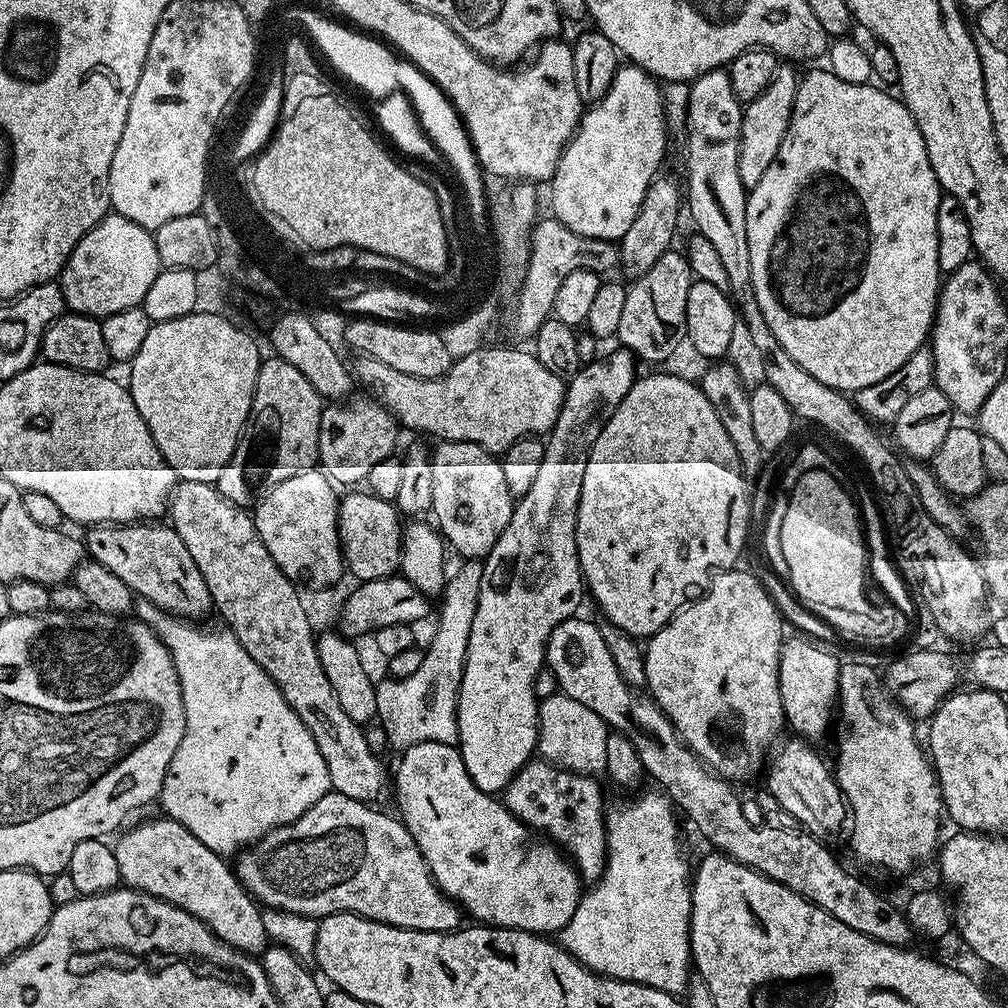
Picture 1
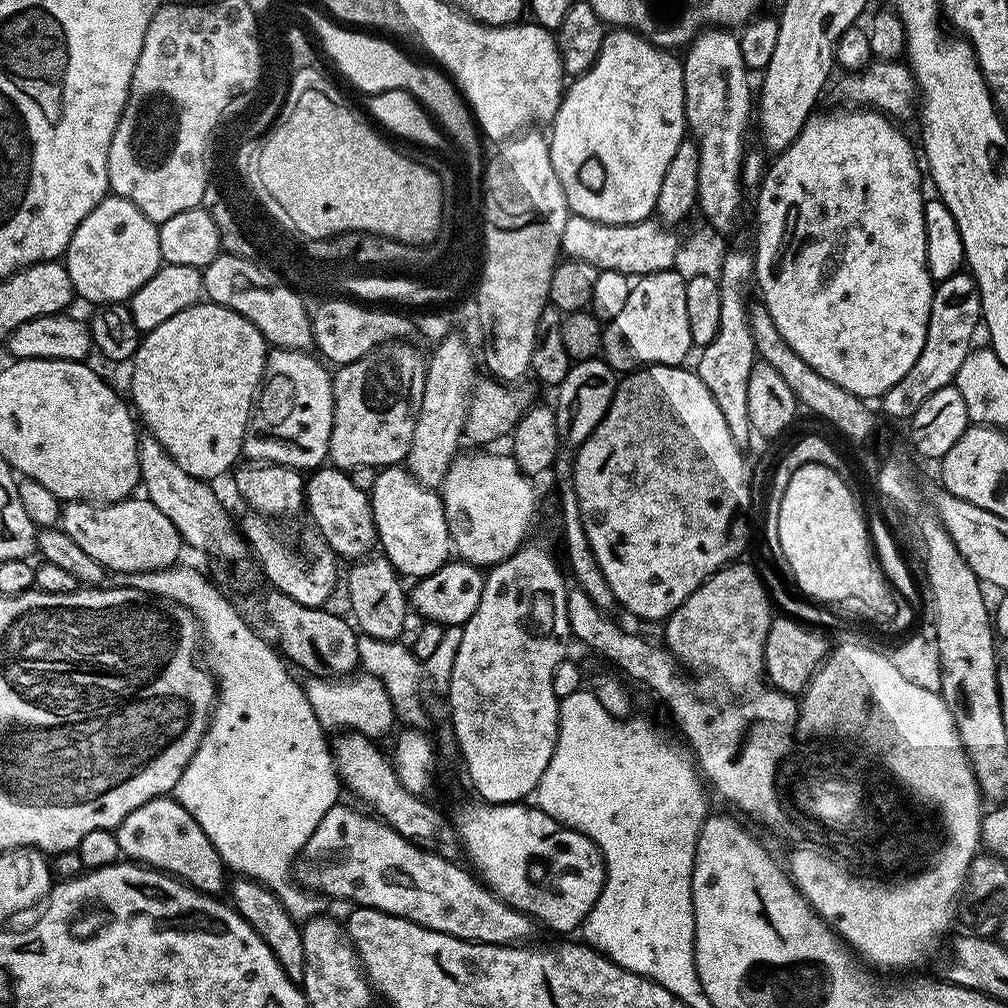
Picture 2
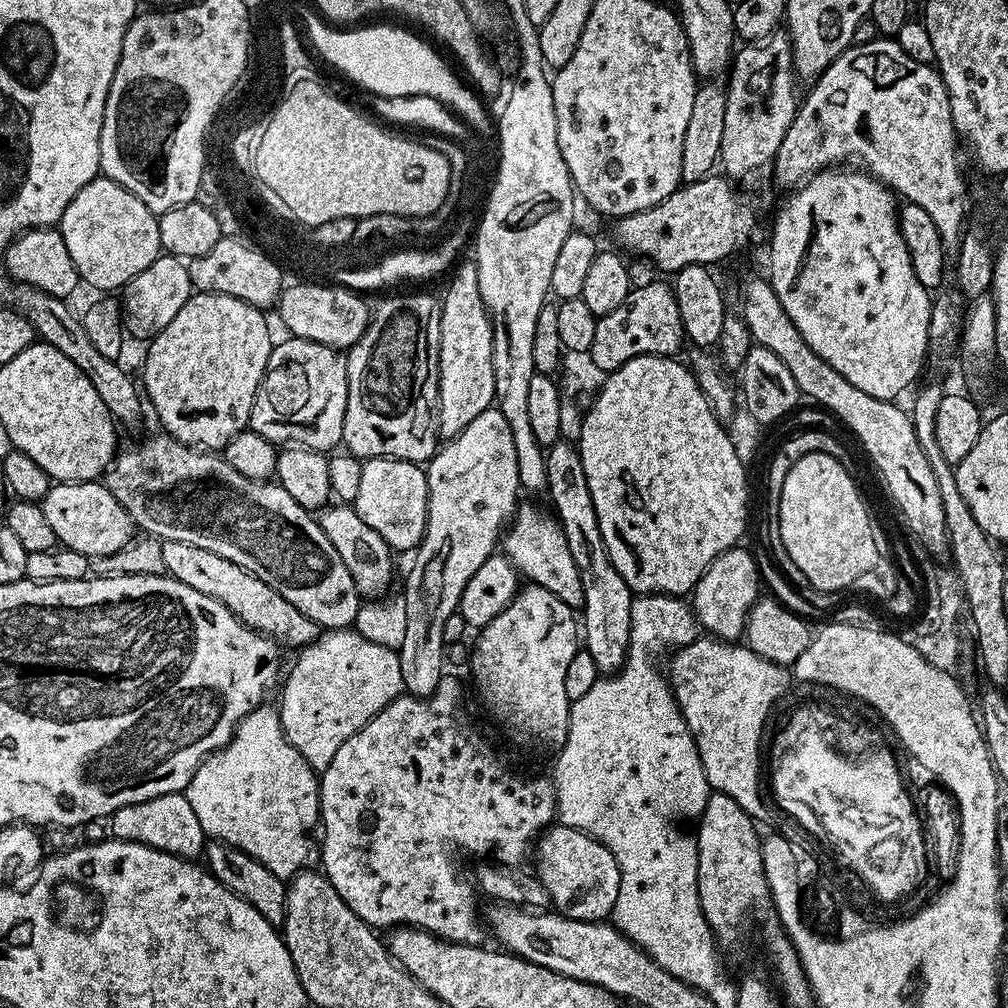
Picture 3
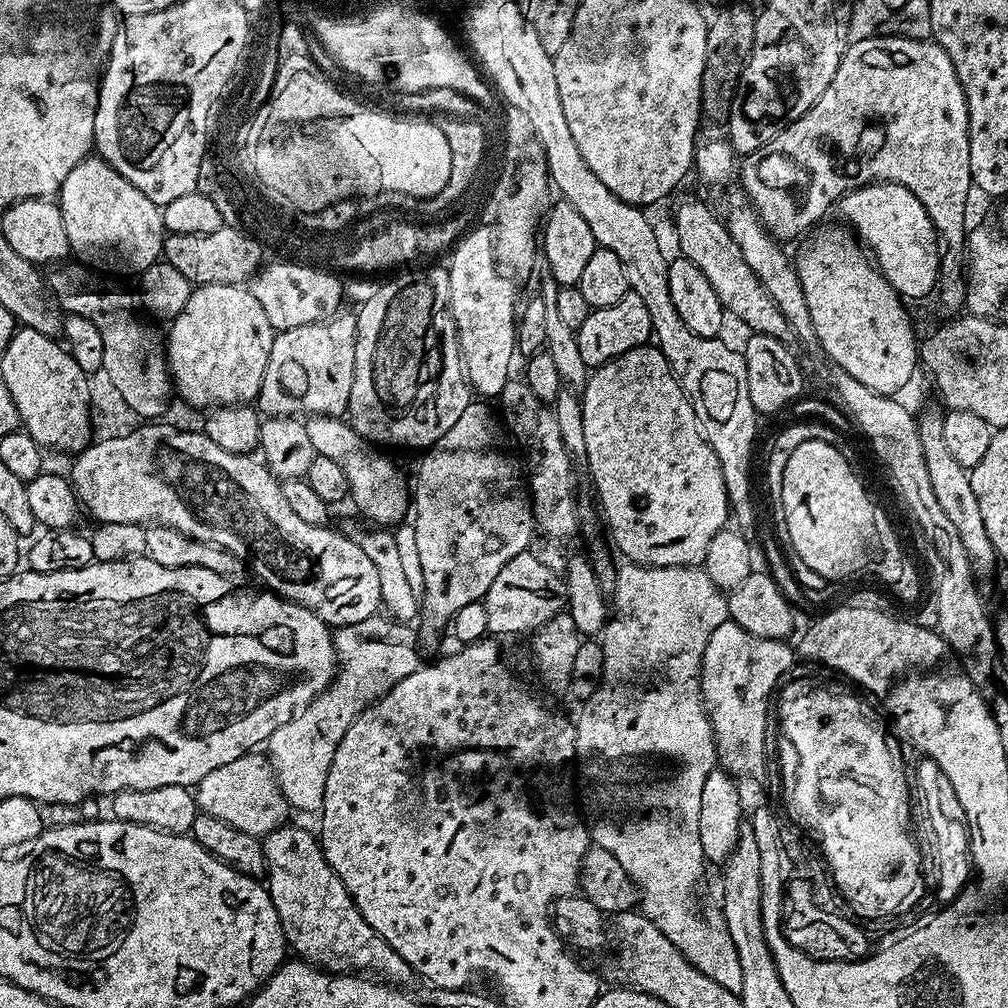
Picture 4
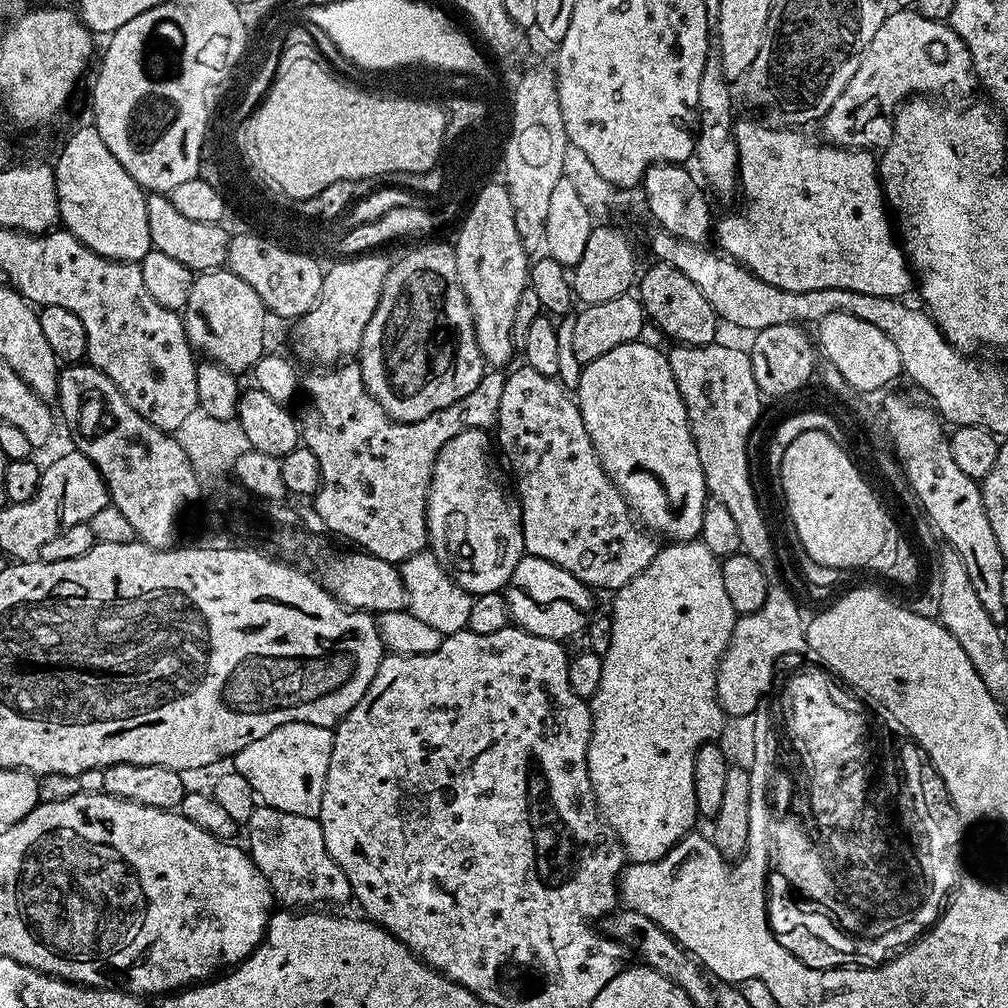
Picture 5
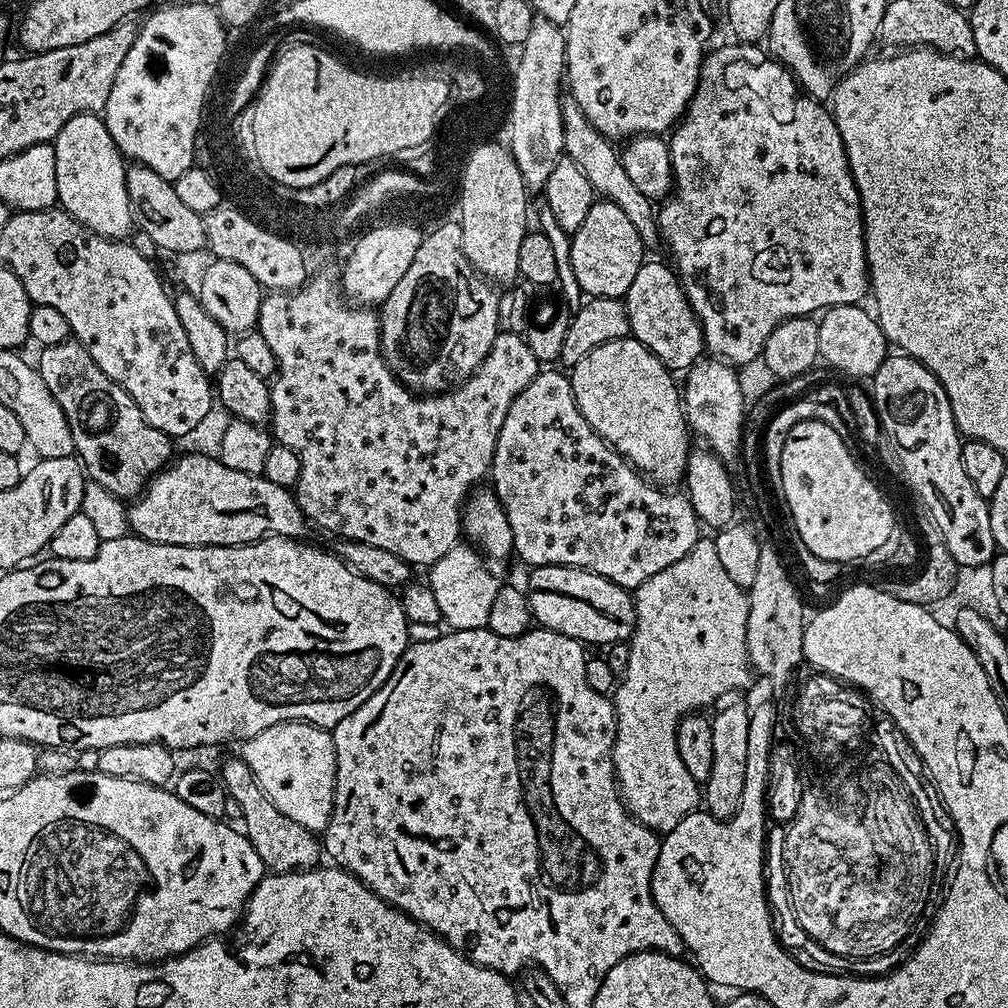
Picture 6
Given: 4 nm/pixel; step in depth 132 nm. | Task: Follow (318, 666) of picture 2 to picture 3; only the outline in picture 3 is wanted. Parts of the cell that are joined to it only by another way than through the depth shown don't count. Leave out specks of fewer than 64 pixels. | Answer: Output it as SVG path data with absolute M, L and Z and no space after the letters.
M166 540L162 543L162 562L164 571L175 580L198 590L198 594L206 594L226 605L236 617L248 628L261 633L281 645L289 644L293 650L299 650L306 644L315 643L322 629L314 623L302 610L298 610L278 590L274 590L262 578L248 572L242 566L230 562L230 558L222 558L205 548L183 544L177 540Z

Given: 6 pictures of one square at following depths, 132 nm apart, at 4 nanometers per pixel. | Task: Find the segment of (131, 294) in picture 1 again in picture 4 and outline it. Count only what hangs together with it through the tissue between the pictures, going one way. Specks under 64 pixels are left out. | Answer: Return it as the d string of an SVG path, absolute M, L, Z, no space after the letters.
M90 154L70 174L66 174L66 182L62 182L58 193L58 203L62 222L66 222L66 238L69 249L77 261L88 266L105 264L108 268L129 268L135 274L141 274L161 259L164 250L164 223L162 222L161 205L150 202L138 186L126 182L114 166L110 166L99 154Z

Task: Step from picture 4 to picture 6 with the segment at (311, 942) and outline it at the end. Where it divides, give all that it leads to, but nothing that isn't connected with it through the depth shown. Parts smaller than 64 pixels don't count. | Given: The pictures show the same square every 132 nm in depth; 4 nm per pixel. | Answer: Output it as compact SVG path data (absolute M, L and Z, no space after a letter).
M243 758L226 761L218 768L218 775L224 785L224 791L231 800L238 802L238 810L242 810L242 831L254 846L254 850L258 850L258 858L262 858L265 869L296 874L321 863L322 844L317 833L298 826L298 822L292 821L291 818L286 818L286 814L282 814L282 810L278 810L278 806L274 806L274 802L266 798Z

